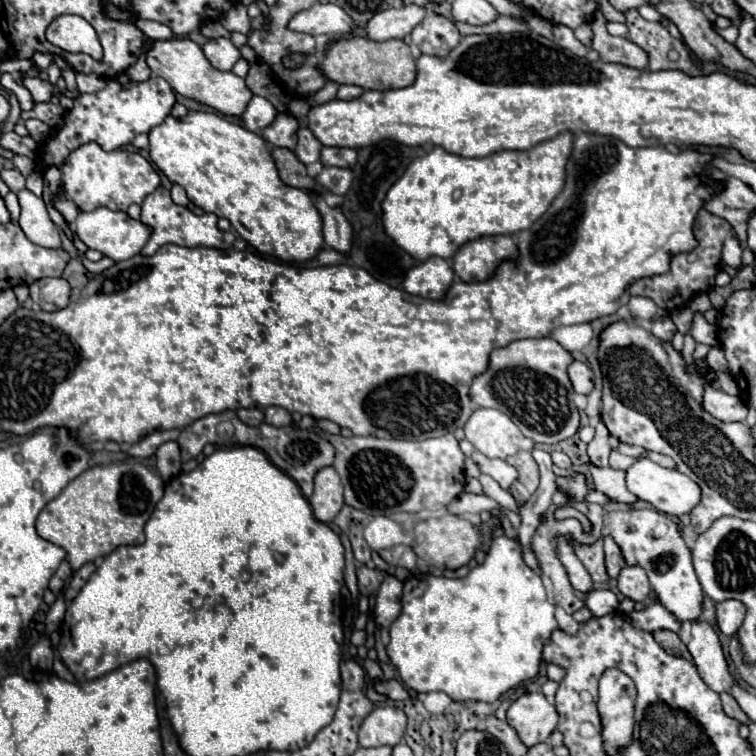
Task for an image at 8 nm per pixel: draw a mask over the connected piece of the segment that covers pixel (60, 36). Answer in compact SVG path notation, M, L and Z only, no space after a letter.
M62 15L46 30L46 38L65 52L90 54L102 60L102 46L94 28L77 15Z

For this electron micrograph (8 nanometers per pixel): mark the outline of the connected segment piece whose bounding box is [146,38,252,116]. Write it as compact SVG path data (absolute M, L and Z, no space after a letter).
M170 38L170 40L154 40L150 50L146 52L146 64L152 76L164 78L180 96L194 98L206 106L216 108L226 116L242 116L248 106L252 92L246 88L244 78L234 72L216 70L204 56L202 48L190 38Z

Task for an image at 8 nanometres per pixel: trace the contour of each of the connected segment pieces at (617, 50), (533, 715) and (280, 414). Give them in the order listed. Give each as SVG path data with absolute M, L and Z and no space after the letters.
M600 10L594 12L590 26L594 30L592 48L600 54L600 58L604 62L624 64L624 66L632 66L632 68L640 68L640 70L648 66L648 54L638 44L630 42L628 38L608 34L606 20Z
M528 692L512 702L506 720L518 732L520 740L530 748L548 740L558 724L558 712L542 692Z
M268 406L264 410L264 420L272 426L290 426L292 424L292 418L290 418L290 412L280 408L280 406Z

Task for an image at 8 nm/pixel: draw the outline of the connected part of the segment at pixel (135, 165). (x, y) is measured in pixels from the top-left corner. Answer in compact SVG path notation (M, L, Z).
M82 144L80 148L76 148L76 152L68 154L60 170L66 196L84 212L96 210L100 206L126 212L130 204L142 204L144 196L160 186L158 172L142 154L128 150L104 152L100 144Z

